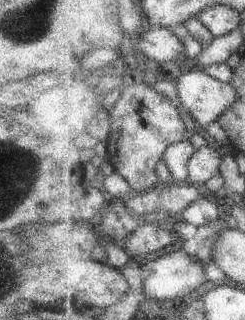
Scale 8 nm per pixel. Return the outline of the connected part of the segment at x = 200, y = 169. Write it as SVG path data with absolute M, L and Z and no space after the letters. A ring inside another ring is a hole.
M210 145L197 150L189 162L188 183L207 183L209 179L213 179L215 175L221 173L221 163L223 163L221 151L217 151L215 147Z

